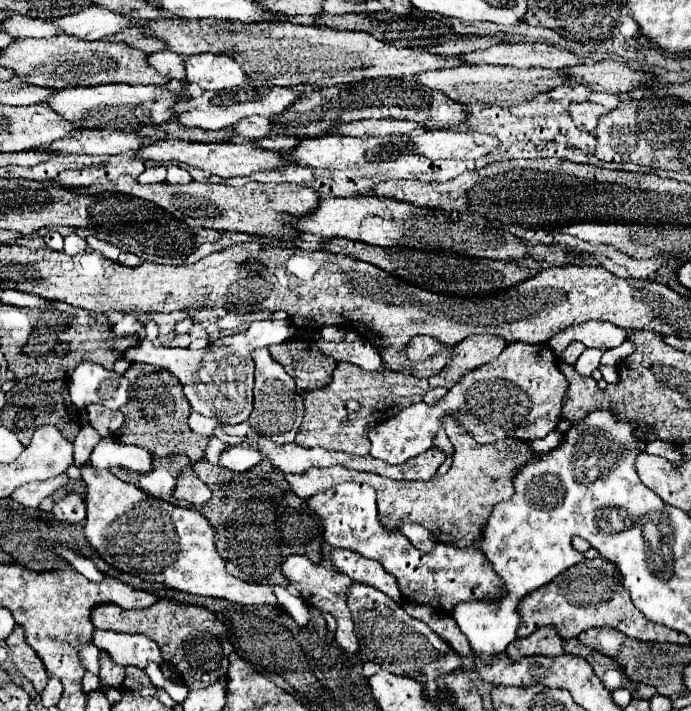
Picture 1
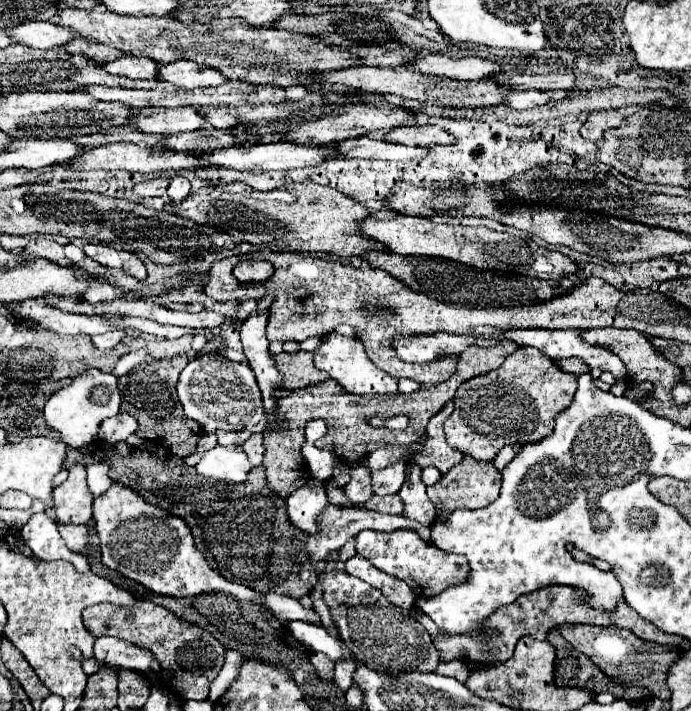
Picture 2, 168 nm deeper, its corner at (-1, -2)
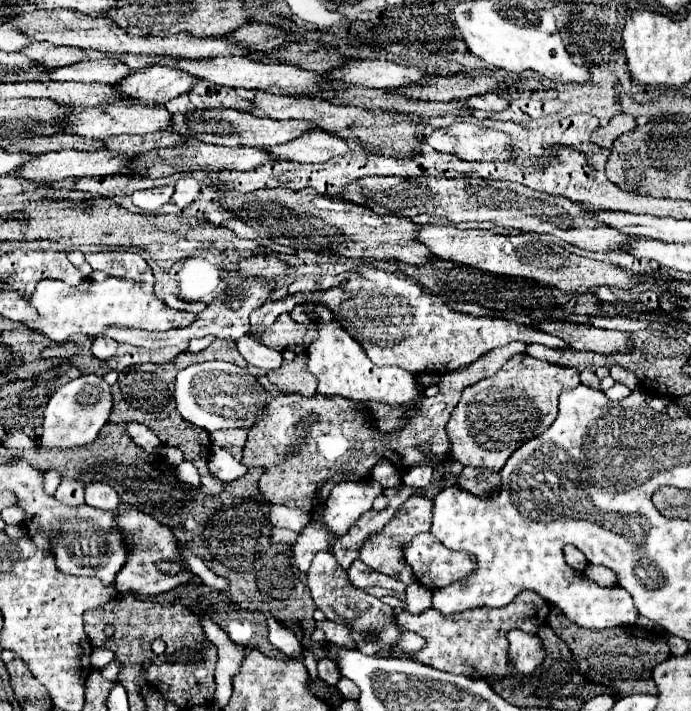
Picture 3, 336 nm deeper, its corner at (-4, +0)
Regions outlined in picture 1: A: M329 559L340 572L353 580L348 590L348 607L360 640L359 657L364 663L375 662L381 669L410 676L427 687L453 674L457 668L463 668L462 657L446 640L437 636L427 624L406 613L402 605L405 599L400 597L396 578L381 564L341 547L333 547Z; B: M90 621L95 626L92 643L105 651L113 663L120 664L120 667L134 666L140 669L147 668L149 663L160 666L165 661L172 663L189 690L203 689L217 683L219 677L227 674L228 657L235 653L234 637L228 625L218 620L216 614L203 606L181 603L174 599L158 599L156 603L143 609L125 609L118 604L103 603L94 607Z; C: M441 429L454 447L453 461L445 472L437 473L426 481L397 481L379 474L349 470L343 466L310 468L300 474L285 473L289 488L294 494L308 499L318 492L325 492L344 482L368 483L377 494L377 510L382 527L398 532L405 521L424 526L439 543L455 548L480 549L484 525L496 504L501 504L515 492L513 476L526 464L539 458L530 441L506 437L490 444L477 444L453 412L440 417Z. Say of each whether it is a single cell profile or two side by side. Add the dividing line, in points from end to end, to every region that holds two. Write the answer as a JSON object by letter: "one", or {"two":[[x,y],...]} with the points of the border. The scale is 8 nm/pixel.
{"A":{"two":[[353,581],[376,587],[401,603]]},"B":{"two":[[95,628],[147,635],[157,646],[164,661]]},"C":"one"}

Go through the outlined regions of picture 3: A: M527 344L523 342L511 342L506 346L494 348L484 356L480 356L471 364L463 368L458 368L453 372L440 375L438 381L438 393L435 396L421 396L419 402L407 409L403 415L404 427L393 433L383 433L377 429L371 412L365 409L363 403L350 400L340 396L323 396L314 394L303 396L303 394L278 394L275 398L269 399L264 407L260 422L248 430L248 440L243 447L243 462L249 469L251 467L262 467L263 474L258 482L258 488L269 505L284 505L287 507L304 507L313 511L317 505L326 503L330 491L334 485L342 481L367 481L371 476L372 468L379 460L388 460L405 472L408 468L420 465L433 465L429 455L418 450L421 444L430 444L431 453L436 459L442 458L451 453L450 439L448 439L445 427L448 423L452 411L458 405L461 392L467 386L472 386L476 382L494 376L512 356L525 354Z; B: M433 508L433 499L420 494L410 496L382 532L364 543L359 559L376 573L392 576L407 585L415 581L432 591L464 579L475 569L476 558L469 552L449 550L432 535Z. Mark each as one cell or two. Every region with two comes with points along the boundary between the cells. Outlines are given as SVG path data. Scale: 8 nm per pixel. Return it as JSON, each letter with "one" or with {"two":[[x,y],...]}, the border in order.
{"A":"one","B":{"two":[[429,531],[416,532],[400,546],[401,558],[412,572],[414,580]]}}

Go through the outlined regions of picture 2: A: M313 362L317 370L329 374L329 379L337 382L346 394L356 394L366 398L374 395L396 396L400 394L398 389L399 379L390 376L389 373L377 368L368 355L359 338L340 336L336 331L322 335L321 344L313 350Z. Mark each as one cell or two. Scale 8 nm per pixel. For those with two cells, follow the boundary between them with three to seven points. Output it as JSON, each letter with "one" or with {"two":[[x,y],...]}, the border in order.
{"A":"one"}

